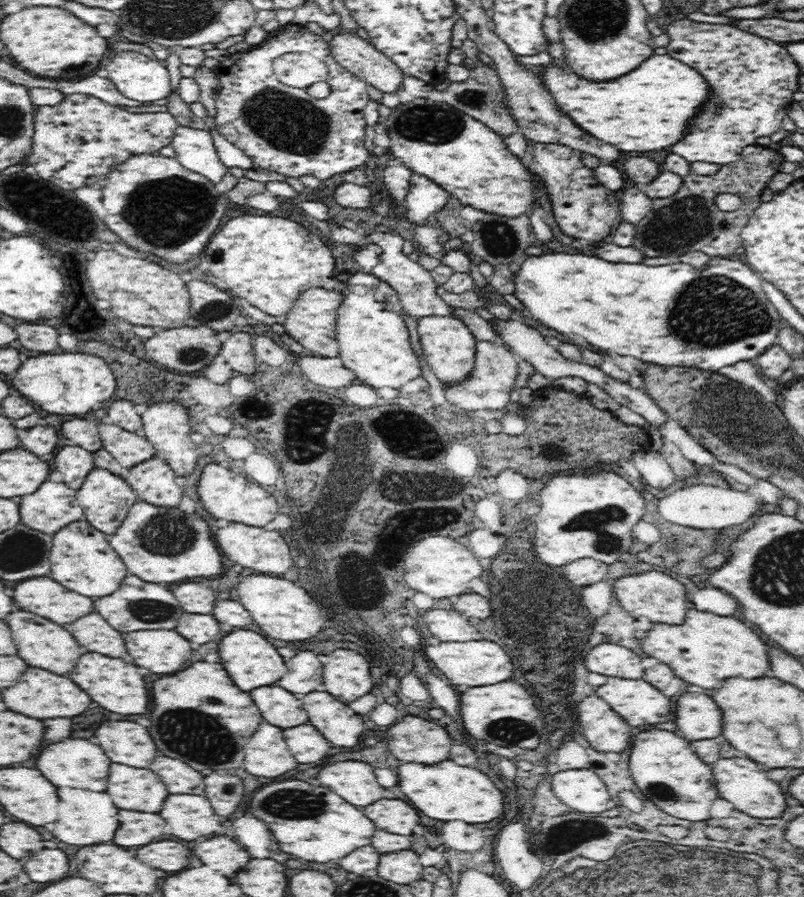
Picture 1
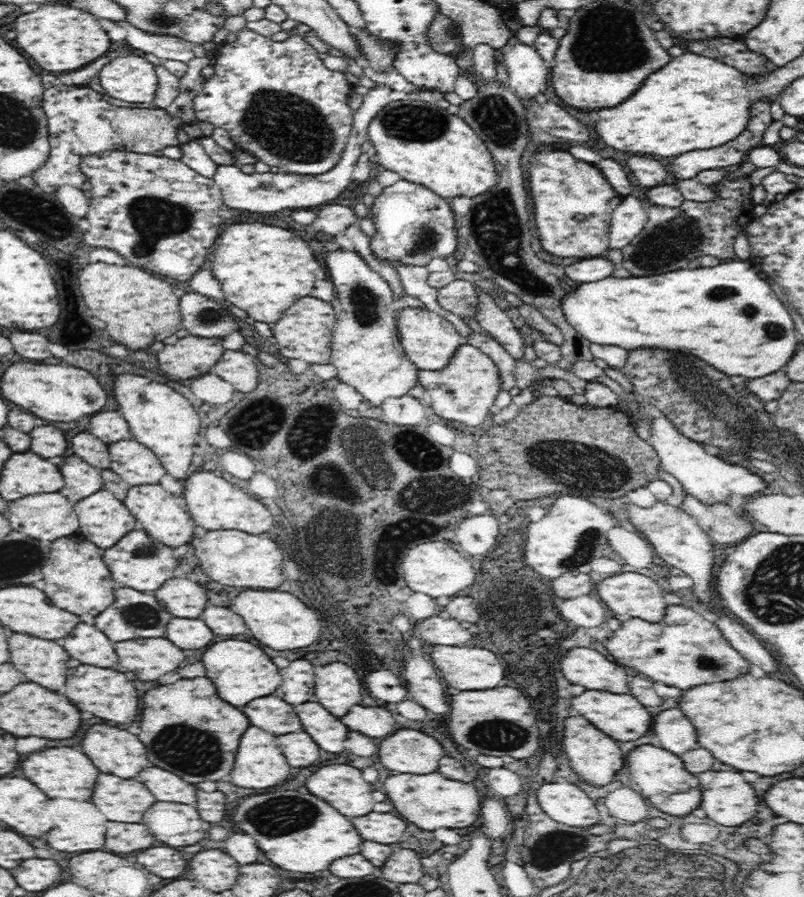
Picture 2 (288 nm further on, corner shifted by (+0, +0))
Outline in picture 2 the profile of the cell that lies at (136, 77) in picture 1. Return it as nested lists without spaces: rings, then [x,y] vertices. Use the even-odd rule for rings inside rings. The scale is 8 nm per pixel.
[[[122,56],[100,70],[100,84],[112,98],[152,104],[160,82],[152,62],[146,62],[142,56]]]

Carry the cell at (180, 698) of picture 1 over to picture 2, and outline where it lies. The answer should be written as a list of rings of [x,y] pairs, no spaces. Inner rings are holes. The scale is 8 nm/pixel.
[[[208,678],[178,680],[170,686],[154,688],[144,694],[142,702],[138,738],[144,742],[148,760],[154,766],[170,770],[194,786],[206,780],[218,782],[230,778],[240,738],[252,722],[236,706],[222,702]]]

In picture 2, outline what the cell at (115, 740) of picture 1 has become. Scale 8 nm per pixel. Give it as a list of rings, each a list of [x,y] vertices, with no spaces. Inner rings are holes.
[[[94,724],[88,728],[82,738],[82,752],[100,772],[120,778],[136,778],[150,766],[144,744],[134,734],[108,724]]]

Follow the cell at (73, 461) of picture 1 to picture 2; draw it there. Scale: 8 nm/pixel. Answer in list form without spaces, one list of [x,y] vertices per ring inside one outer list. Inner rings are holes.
[[[78,456],[66,458],[66,462],[60,466],[64,476],[64,488],[62,496],[66,496],[70,502],[82,502],[82,498],[88,498],[90,494],[104,488],[104,480],[100,470],[92,468],[88,462],[84,462]]]

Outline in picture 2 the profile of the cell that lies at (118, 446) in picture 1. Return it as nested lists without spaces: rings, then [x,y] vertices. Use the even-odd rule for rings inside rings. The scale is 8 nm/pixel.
[[[134,438],[112,442],[108,450],[112,458],[112,472],[132,486],[160,484],[162,476],[168,474],[162,468],[160,458]]]

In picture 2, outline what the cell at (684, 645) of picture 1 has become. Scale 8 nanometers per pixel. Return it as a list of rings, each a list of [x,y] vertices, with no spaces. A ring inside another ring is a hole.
[[[668,606],[662,622],[646,622],[642,618],[630,618],[622,624],[618,632],[606,642],[606,650],[612,654],[612,660],[620,666],[634,668],[636,672],[646,674],[648,680],[664,682],[682,690],[734,680],[748,672],[748,662],[722,638],[720,628],[714,624],[714,618],[704,612],[694,612],[686,606]]]

